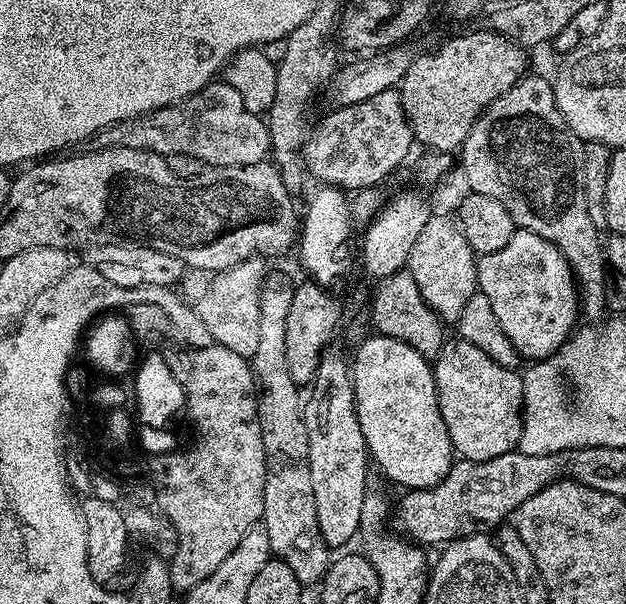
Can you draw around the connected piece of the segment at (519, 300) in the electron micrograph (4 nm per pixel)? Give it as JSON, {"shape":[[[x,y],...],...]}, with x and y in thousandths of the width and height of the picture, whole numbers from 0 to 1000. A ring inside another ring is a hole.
{"shape":[[[835,379],[824,381],[796,419],[765,424],[760,474],[781,495],[808,558],[837,598],[875,594],[895,579],[922,540],[920,520],[930,515],[920,459],[901,421],[872,392]]]}

